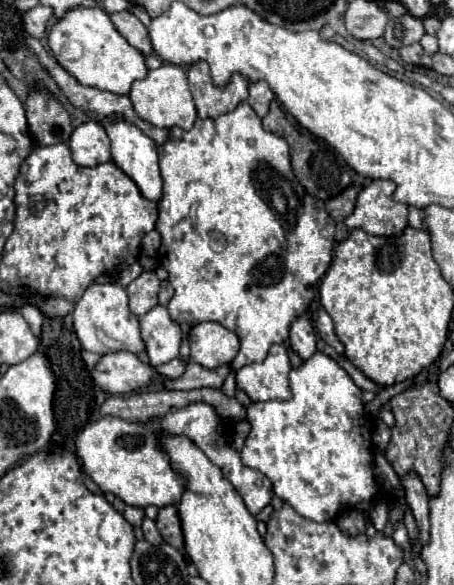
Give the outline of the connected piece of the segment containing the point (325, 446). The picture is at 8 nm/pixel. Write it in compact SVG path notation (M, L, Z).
M315 352L303 366L299 368L293 368L291 374L289 374L289 380L291 380L291 390L293 390L293 398L287 400L287 402L253 402L249 406L249 412L247 412L247 420L251 422L251 432L245 440L245 446L241 450L241 460L245 466L253 468L253 470L259 470L261 474L265 474L271 484L273 484L273 490L275 490L275 496L289 502L295 512L303 518L309 518L309 520L315 520L315 522L325 522L325 520L333 520L335 514L343 508L355 508L361 500L367 500L371 502L373 496L381 494L381 488L377 486L375 478L373 478L373 454L371 454L371 424L363 412L363 402L361 402L361 390L355 386L355 382L351 380L351 376L327 354L323 352Z

